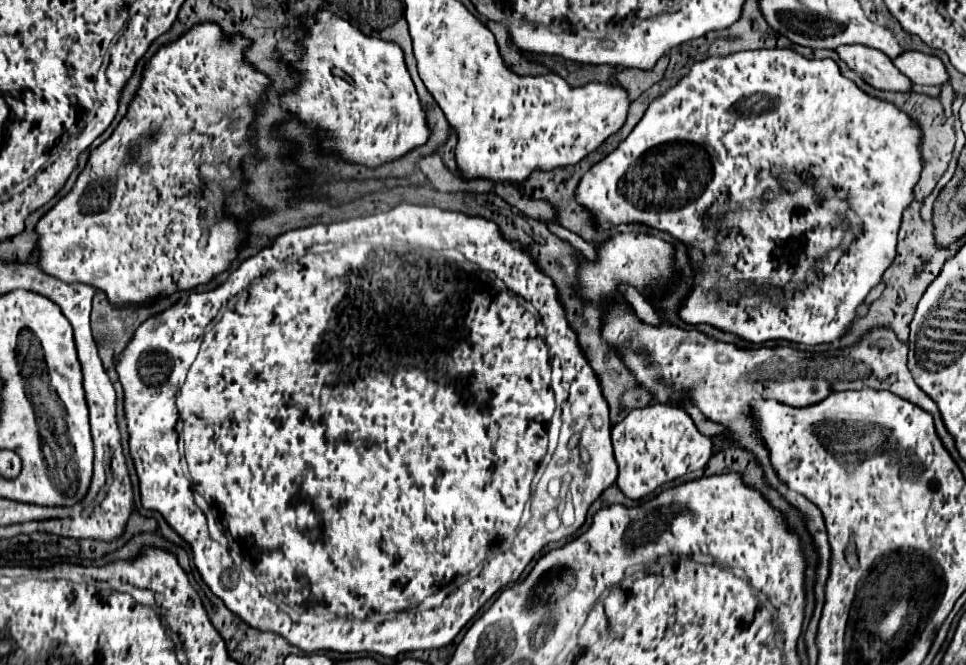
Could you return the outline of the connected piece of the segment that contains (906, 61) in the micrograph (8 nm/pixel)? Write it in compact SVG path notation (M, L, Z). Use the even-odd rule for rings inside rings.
M903 52L893 62L913 84L943 86L945 82L949 82L945 64L937 56L929 56L923 52Z

